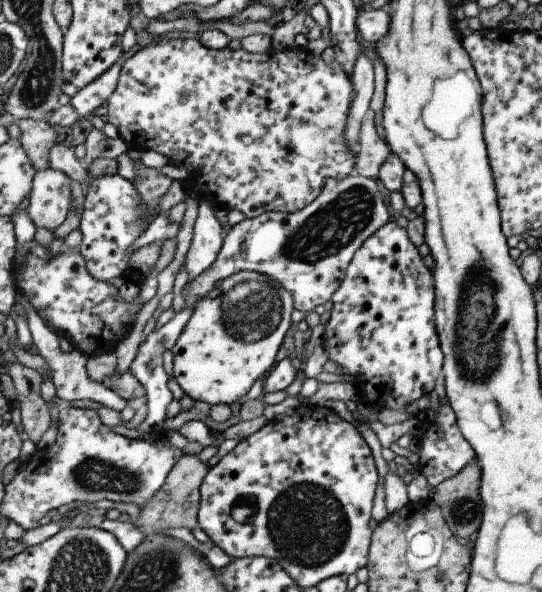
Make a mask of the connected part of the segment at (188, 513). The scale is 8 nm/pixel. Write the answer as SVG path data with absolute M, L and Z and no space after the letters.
M185 454L172 469L158 496L141 508L139 518L132 523L139 526L147 535L155 534L158 530L180 528L180 526L194 530L199 523L201 484L209 469L208 463L202 462L197 455Z

